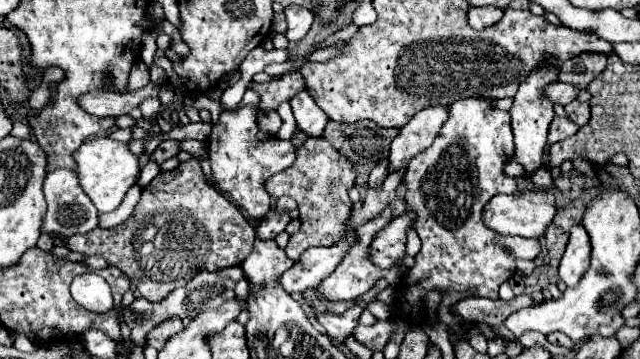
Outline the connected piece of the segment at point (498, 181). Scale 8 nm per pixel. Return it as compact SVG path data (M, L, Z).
M467 97L459 99L449 107L449 121L443 125L441 133L435 137L433 145L411 159L407 165L407 209L415 209L417 221L415 231L421 239L421 251L415 257L415 267L407 271L399 279L399 285L395 287L397 305L401 305L403 313L415 321L421 319L421 305L425 303L425 295L433 289L443 293L443 301L439 305L437 317L445 321L447 325L465 321L455 317L449 307L471 293L477 297L499 297L499 285L513 277L515 273L515 261L517 259L535 259L541 251L541 245L537 239L525 239L525 237L503 237L491 229L485 227L481 221L481 211L485 203L497 195L497 193L515 193L517 183L515 179L507 177L503 173L505 161L513 157L513 133L511 133L511 115L509 111L501 111L493 105L493 99L489 97Z

